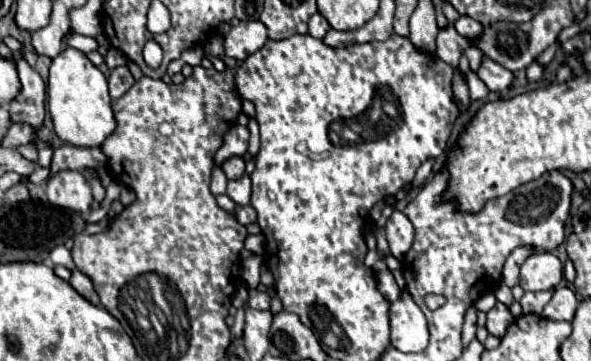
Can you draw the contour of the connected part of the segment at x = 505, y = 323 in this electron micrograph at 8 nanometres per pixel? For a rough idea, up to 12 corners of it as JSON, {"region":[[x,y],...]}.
{"region":[[501,302],[487,312],[487,332],[503,336],[513,314]]}

